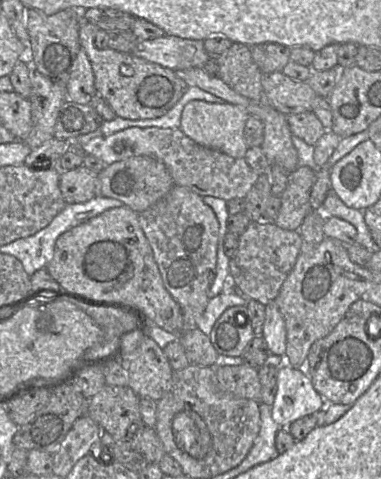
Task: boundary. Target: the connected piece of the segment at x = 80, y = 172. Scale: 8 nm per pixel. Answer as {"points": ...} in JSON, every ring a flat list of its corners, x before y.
{"points":[[83,165,62,171,59,188,66,204,81,203,98,196,98,173]]}

